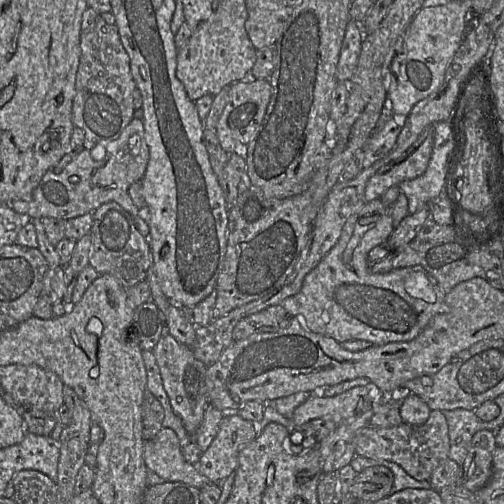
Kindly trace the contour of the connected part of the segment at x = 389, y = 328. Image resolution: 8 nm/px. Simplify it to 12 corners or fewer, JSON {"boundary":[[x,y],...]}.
{"boundary":[[381,199],[281,306],[338,343],[415,339],[446,294],[419,265],[370,271]]}

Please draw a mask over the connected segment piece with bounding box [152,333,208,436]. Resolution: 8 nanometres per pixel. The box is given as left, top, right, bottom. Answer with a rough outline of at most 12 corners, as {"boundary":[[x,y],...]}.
{"boundary":[[169,333],[152,352],[173,412],[194,436],[208,406],[206,371]]}

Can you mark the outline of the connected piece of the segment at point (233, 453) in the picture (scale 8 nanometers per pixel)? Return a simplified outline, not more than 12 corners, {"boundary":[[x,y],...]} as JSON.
{"boundary":[[238,412],[225,413],[197,463],[212,483],[235,472],[239,450],[256,438]]}

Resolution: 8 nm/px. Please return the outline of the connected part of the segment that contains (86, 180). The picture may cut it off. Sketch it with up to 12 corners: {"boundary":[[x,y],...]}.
{"boundary":[[133,118],[96,161],[84,148],[61,173],[47,171],[30,219],[66,221],[116,202],[133,217],[128,189],[149,160]]}

